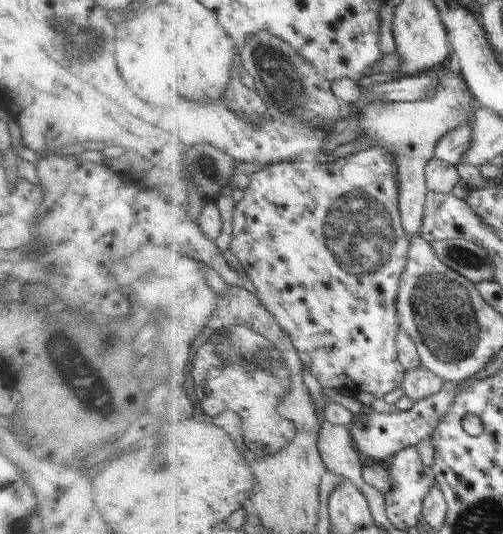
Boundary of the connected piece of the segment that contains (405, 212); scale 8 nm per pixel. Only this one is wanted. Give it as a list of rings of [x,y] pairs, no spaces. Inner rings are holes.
[[[457,68],[448,69],[448,73],[441,78],[441,83],[435,97],[420,102],[387,102],[379,105],[372,101],[370,105],[363,105],[357,100],[354,107],[362,109],[360,119],[361,133],[359,136],[366,141],[367,136],[373,145],[381,146],[390,151],[398,161],[399,201],[402,223],[408,238],[419,236],[422,232],[425,204],[428,192],[426,182],[426,167],[436,155],[436,145],[448,134],[471,122],[476,114],[476,101],[463,75],[459,76]]]

